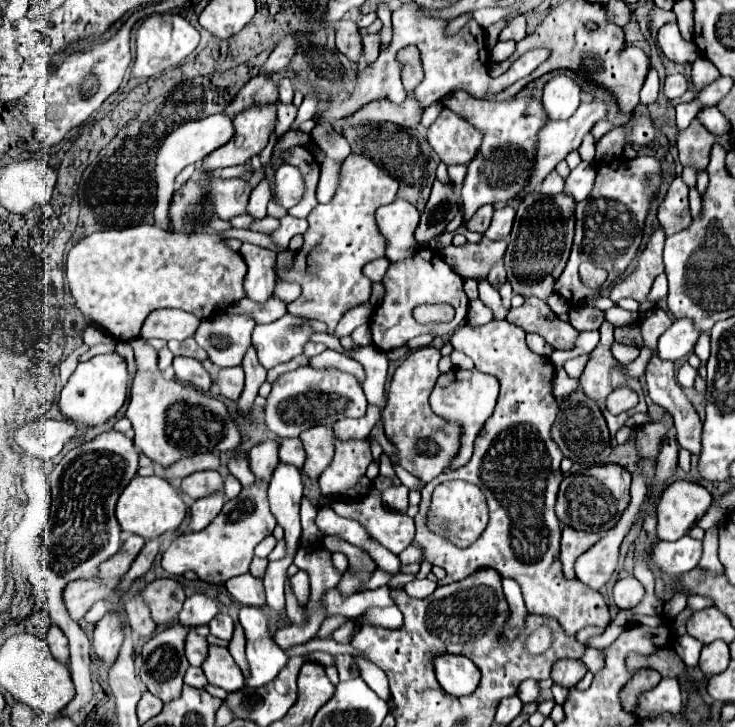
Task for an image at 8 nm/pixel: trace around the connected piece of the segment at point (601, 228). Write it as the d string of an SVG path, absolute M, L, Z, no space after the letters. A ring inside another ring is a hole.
M639 156L633 160L617 158L607 164L597 166L597 180L587 200L577 202L575 218L575 242L569 256L569 264L565 266L565 272L557 278L555 292L569 300L571 304L579 304L581 300L589 300L599 296L607 286L593 290L581 284L579 278L579 264L589 260L609 272L609 276L619 276L625 272L629 262L635 258L635 252L641 244L643 236L643 222L651 204L651 198L660 190L663 181L661 162L653 156Z

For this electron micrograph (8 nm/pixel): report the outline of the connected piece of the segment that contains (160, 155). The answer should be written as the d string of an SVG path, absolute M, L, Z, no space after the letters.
M215 114L203 120L191 120L181 124L177 130L173 130L165 142L161 144L161 148L157 150L157 158L155 158L155 182L157 182L157 198L159 196L169 196L175 192L173 188L173 180L175 176L189 164L197 164L199 160L203 160L207 154L211 154L213 150L221 148L223 144L227 144L233 136L233 124L231 118L225 114Z

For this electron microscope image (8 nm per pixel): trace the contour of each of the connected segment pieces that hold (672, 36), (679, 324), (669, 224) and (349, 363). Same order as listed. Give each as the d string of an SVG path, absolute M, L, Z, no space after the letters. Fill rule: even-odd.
M669 22L669 24L661 26L657 40L659 40L661 52L663 52L669 60L673 60L673 62L677 62L677 64L687 64L687 62L691 64L691 62L695 62L697 50L693 48L691 42L685 42L685 40L681 38L679 28L677 28L677 22Z
M681 318L675 320L665 334L659 338L659 346L657 346L657 354L663 360L681 360L685 358L693 346L697 344L701 332L695 328L693 320L689 318Z
M675 176L675 180L671 182L671 186L669 186L663 202L659 204L659 210L657 210L657 218L663 224L667 236L685 228L691 220L691 216L687 214L687 210L689 210L687 194L689 194L687 184L683 182L681 176Z
M325 350L323 354L313 356L309 360L309 366L317 368L317 370L341 370L341 372L349 372L349 374L353 374L357 378L357 382L365 380L363 366L359 362L355 362L353 358L347 358L345 354L339 354L335 350Z

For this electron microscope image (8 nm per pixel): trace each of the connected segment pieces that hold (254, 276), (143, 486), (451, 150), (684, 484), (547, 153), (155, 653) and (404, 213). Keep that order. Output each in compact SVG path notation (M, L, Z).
M243 242L239 254L245 258L249 272L245 276L245 296L253 302L267 302L275 288L275 258L273 250Z
M135 476L117 500L117 520L121 524L121 530L139 534L145 540L151 540L165 532L177 530L179 524L183 522L185 514L187 514L187 506L181 498L181 492L159 476L149 476L149 478Z
M447 108L427 130L427 140L447 166L469 164L481 146L481 134Z
M675 480L657 502L659 540L679 540L709 510L713 496L695 482Z
M591 100L591 102L583 102L575 114L567 120L549 120L549 124L545 124L545 128L541 130L539 134L539 140L537 140L537 162L535 162L535 170L533 170L533 176L529 180L529 188L525 192L521 192L515 200L519 202L523 196L527 196L529 192L533 192L533 188L545 180L545 176L557 166L557 162L561 162L571 150L577 150L583 136L587 132L591 132L591 128L595 126L595 122L599 122L601 118L607 116L607 104L601 102L601 100Z
M173 624L169 628L165 628L163 632L155 634L153 638L149 638L143 646L143 668L141 668L141 680L145 682L145 686L149 688L149 692L157 698L161 698L163 702L169 700L177 700L181 696L181 688L183 688L183 676L185 670L189 668L189 660L185 656L185 636L191 628L189 626L181 626L181 624Z
M395 200L389 206L381 206L375 214L381 236L385 238L385 256L391 262L405 260L417 252L415 230L419 224L419 212L407 200Z

